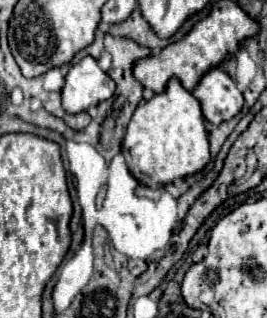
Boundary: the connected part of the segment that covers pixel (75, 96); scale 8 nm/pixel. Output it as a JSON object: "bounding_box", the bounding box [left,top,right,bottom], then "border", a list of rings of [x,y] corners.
{"bounding_box":[62,55,116,113],"border":[[[90,55],[80,59],[66,73],[62,87],[62,107],[66,113],[80,113],[100,101],[114,95],[116,83],[98,67],[98,61]]]}

